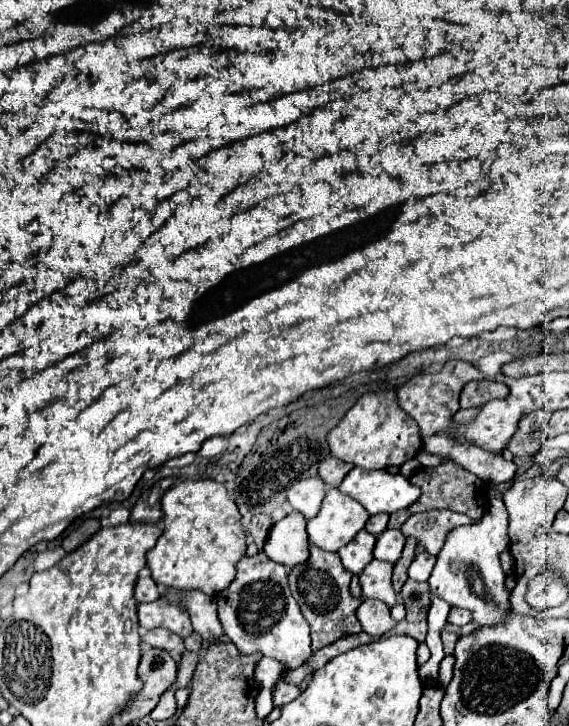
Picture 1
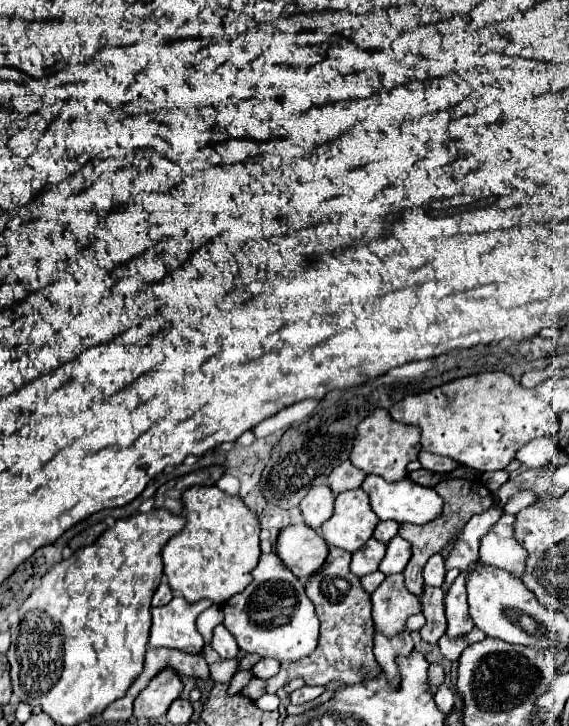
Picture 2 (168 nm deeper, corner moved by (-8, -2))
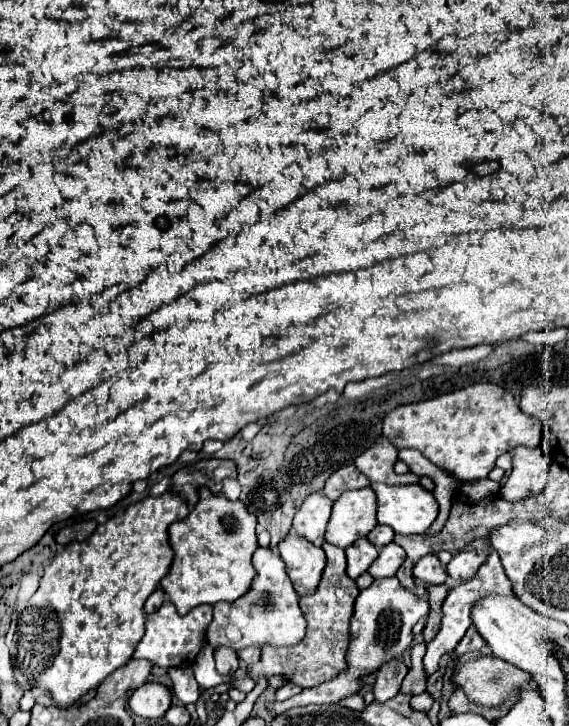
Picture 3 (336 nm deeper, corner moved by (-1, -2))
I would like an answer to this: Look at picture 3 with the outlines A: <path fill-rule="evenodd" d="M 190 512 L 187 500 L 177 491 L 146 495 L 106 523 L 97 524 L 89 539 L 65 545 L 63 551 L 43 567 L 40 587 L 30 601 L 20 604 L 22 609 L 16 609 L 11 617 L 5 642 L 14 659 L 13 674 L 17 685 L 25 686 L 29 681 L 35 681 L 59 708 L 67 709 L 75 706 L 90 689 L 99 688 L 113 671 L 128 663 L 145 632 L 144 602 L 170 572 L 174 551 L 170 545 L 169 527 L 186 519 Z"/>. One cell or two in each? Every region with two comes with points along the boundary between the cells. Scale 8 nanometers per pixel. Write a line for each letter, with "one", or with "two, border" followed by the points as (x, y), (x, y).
A: one

